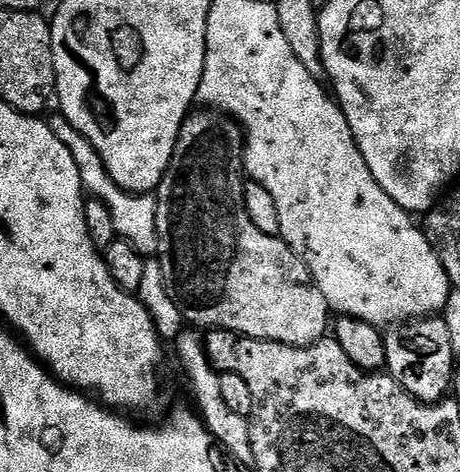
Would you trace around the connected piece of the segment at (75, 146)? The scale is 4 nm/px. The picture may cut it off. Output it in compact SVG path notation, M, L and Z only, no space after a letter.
M59 112L53 114L53 118L50 118L50 125L54 136L58 136L58 140L62 140L66 148L70 148L70 156L74 156L74 164L78 164L78 176L85 191L102 204L106 204L106 208L110 208L110 216L114 216L117 239L134 244L134 248L138 248L140 254L155 255L158 248L158 204L155 193L131 194L129 190L124 190L118 184L114 184L94 144L90 144L90 140L86 140L86 136L82 136L82 132L74 128L74 124L67 122L63 114Z

